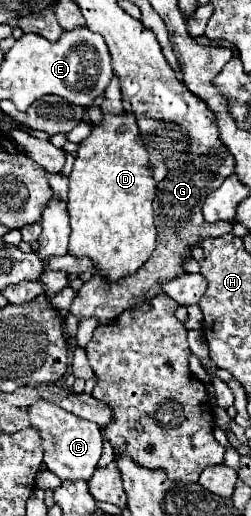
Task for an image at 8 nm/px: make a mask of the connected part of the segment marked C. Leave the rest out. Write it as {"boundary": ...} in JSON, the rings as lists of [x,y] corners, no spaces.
{"boundary":[[[36,402],[30,406],[30,422],[38,426],[42,446],[44,446],[44,464],[56,474],[60,480],[88,480],[102,454],[102,434],[96,422],[78,418],[58,406],[50,406],[48,402]]]}

